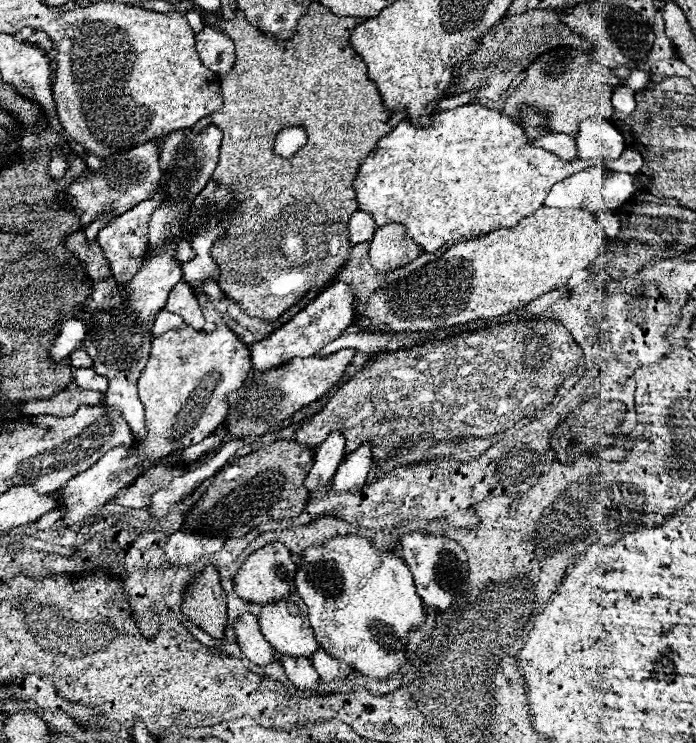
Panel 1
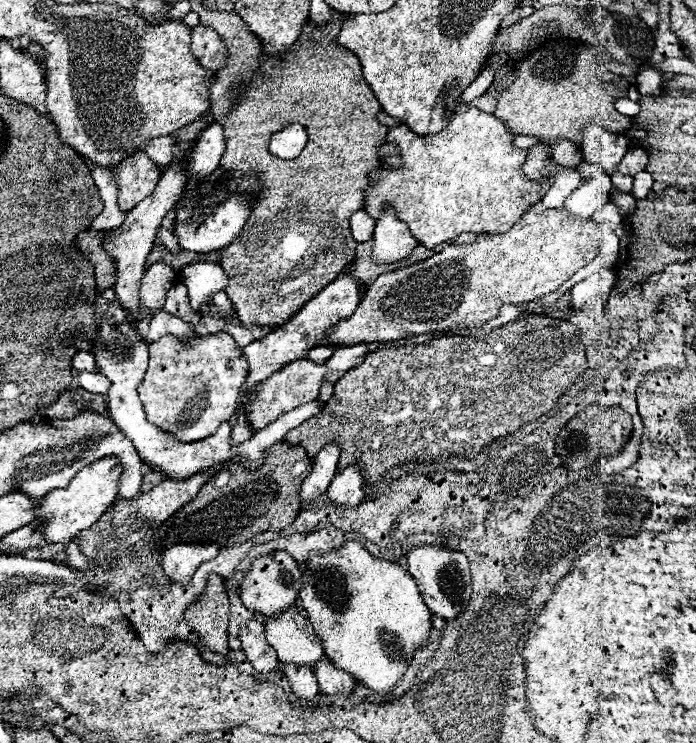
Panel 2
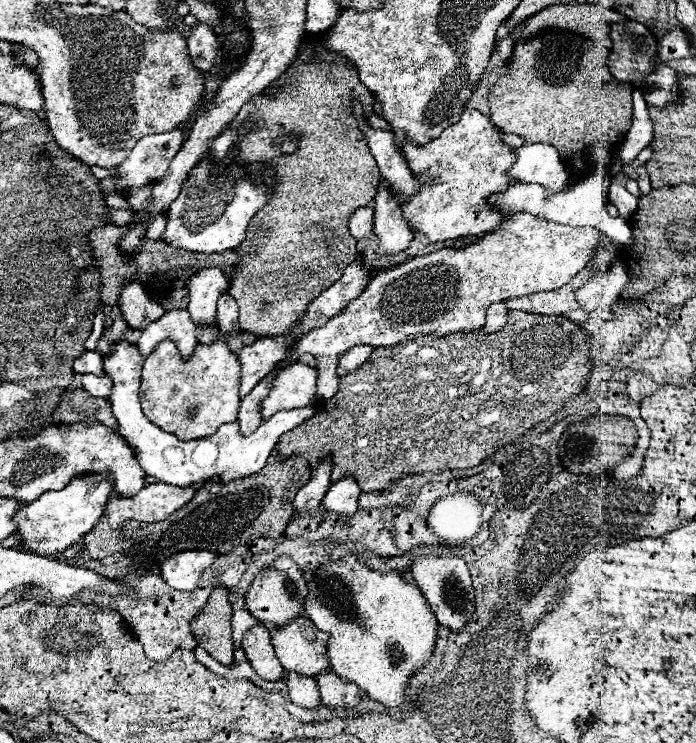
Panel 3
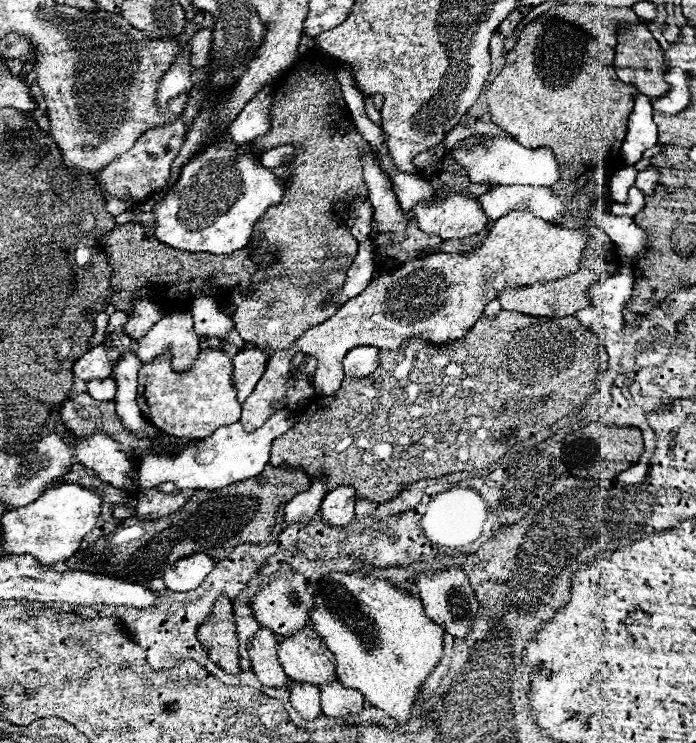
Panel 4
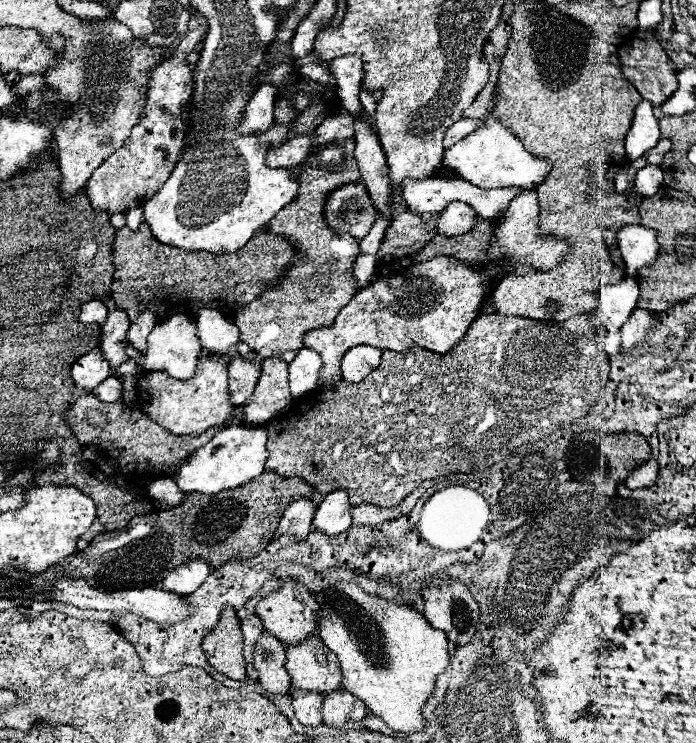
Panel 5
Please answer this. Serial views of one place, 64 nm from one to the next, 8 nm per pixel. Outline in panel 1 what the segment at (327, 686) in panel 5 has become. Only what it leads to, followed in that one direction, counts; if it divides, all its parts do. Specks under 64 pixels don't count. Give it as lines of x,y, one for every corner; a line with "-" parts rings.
288,594
284,600
278,602
268,602
264,606
260,606
260,614
258,614
258,622
262,628
262,634
266,636
266,640
274,646
276,652
280,654
288,654
294,658
310,658
312,652
318,648
318,642
314,638
314,632
310,628
308,622
308,606
302,602
302,598
298,594

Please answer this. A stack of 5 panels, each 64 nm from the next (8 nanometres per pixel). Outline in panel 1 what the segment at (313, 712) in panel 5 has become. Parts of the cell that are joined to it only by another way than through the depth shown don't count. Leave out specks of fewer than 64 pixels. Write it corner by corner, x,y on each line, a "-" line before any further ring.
282,656
280,658
286,676
300,688
300,690
312,690
318,684
318,674
312,666
312,660
308,658
292,658
292,656

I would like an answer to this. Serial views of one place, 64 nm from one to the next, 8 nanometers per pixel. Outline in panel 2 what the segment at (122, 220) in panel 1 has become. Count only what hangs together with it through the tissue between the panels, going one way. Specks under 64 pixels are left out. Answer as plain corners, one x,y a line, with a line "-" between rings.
174,164
172,168
168,168
168,170
162,174
160,182
156,184
156,190
154,190
146,200
142,200
138,206
134,206
130,212
126,212
126,218
124,218
124,224
122,224
122,226
104,232
104,250
110,254
110,258
112,258
114,264
116,264
116,284
114,284
116,296
118,296
118,300
122,302
122,306
124,306
136,320
154,314
154,312
144,312
144,310
138,306
140,276
142,276
142,272
144,272
146,256
148,256
148,252
150,252
150,248
152,248
152,244
154,244
156,230
158,230
158,226
162,224
162,218
166,216
166,212
168,212
168,210
176,204
176,200
180,198
182,186
184,186
182,164

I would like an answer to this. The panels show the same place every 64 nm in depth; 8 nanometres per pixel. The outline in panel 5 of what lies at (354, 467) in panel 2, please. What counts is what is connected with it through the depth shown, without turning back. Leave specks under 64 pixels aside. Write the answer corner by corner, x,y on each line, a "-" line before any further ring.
334,490
324,496
314,516
314,528
326,534
340,534
352,526
352,504
348,490

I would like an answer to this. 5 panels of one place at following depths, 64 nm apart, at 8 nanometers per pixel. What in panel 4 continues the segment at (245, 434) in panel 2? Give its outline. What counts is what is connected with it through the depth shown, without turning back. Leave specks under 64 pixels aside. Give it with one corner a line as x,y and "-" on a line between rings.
512,210
494,222
482,246
474,252
438,252
404,262
396,272
374,278
362,294
344,302
332,318
306,330
292,348
274,352
264,376
242,404
240,424
246,432
254,432
274,410
272,402
284,398
284,376
292,370
292,356
300,352
314,356
318,360
316,392
332,396
344,380
342,358
348,350
362,344
376,346
378,350
396,350
408,338
424,338
434,344
462,338
482,318
486,304
496,300
504,288
524,288
544,280
554,282
576,272
588,244
586,240
588,236
580,228
558,228
528,210

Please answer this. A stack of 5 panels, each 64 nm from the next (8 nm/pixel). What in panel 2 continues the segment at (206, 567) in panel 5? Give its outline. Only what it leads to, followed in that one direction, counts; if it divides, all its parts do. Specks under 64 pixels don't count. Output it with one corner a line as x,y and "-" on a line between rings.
176,542
166,548
162,566
172,582
186,584
192,572
202,562
212,560
218,552
220,552
218,544
214,546
214,544
196,544
196,542

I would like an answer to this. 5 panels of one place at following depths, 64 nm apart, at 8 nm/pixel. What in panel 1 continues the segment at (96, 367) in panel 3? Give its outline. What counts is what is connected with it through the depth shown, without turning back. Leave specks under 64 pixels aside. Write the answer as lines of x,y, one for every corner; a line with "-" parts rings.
72,350
70,352
70,364
74,368
88,368
88,366
92,366
92,358
84,350

